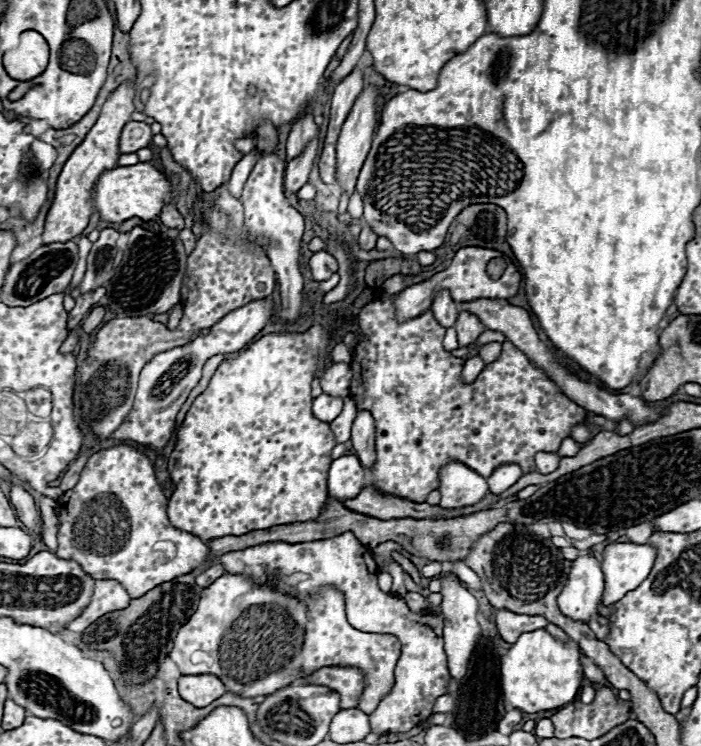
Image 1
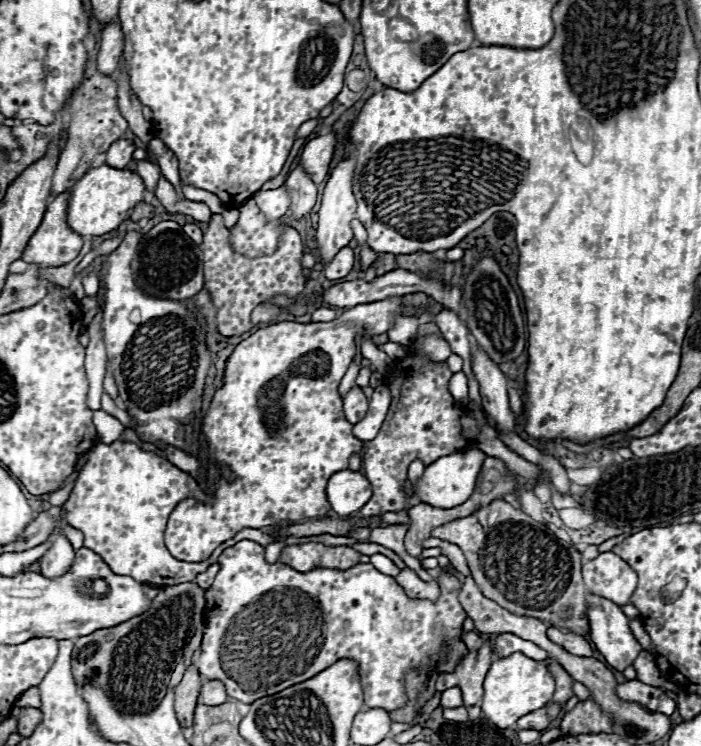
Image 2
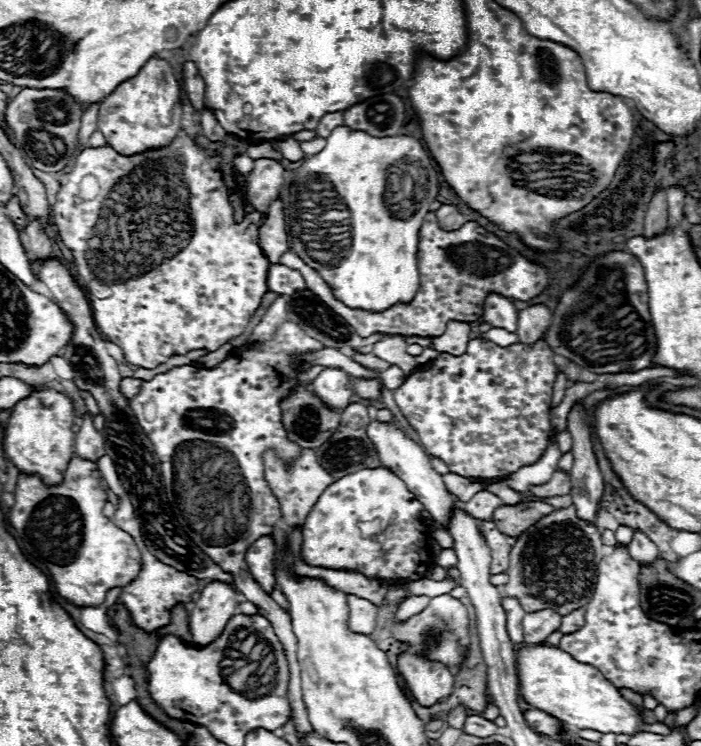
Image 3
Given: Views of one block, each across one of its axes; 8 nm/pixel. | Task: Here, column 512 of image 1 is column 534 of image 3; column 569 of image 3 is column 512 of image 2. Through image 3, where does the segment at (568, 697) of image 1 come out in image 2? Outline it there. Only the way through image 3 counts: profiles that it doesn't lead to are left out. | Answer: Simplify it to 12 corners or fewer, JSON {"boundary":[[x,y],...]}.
{"boundary":[[520,652],[492,662],[482,712],[498,728],[546,706],[544,662]]}

